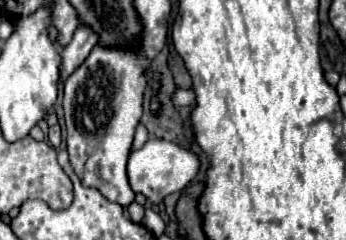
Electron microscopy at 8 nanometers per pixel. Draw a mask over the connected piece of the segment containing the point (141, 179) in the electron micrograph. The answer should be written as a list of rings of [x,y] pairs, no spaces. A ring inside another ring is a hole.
[[[160,138],[148,140],[140,150],[132,152],[130,160],[128,160],[130,188],[134,192],[142,192],[152,202],[162,202],[164,196],[181,192],[190,184],[190,180],[198,174],[198,170],[200,170],[200,160],[194,152],[190,152],[190,150],[186,150],[174,142],[160,140]],[[162,186],[166,186],[166,190],[162,190]]]

